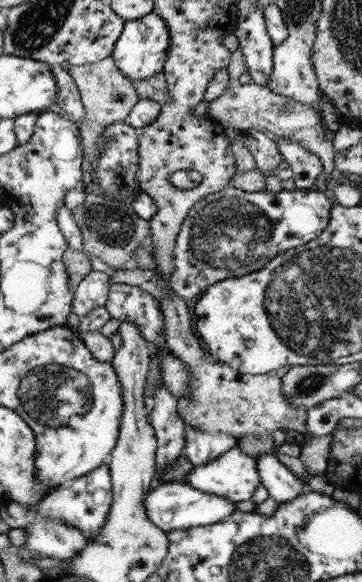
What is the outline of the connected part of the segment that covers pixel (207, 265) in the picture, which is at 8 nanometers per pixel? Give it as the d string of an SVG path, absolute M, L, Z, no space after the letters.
M227 185L216 193L205 195L190 208L185 220L181 223L173 250L174 271L169 279L169 285L180 297L187 300L204 293L214 283L258 271L279 253L304 245L319 237L330 221L332 207L325 192L318 189L283 189L273 194L266 189L249 192Z

